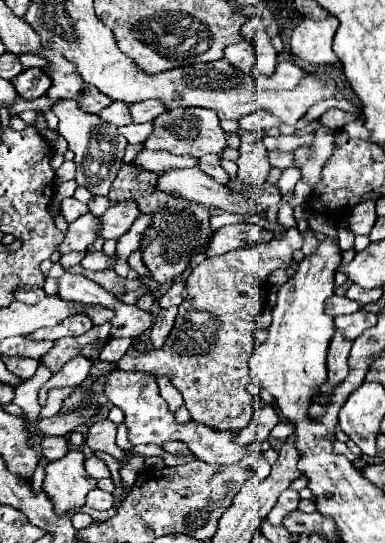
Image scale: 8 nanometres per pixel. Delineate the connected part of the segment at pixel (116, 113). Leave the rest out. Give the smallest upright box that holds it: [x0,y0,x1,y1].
[100,101,130,127]

